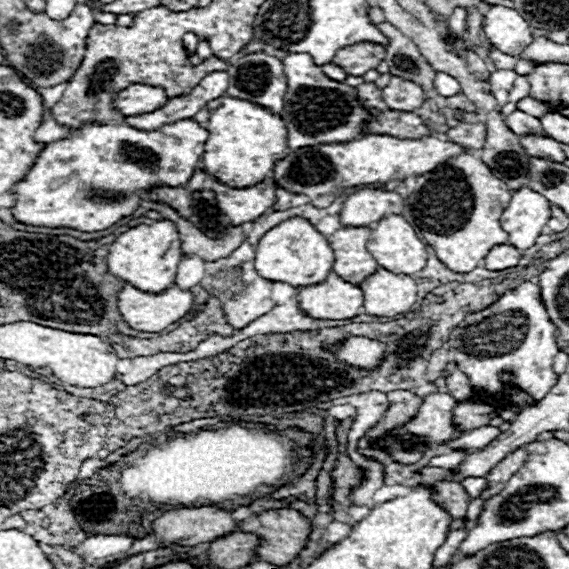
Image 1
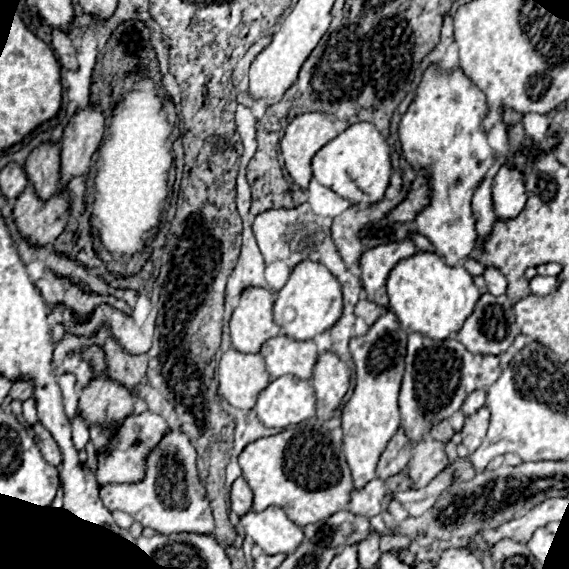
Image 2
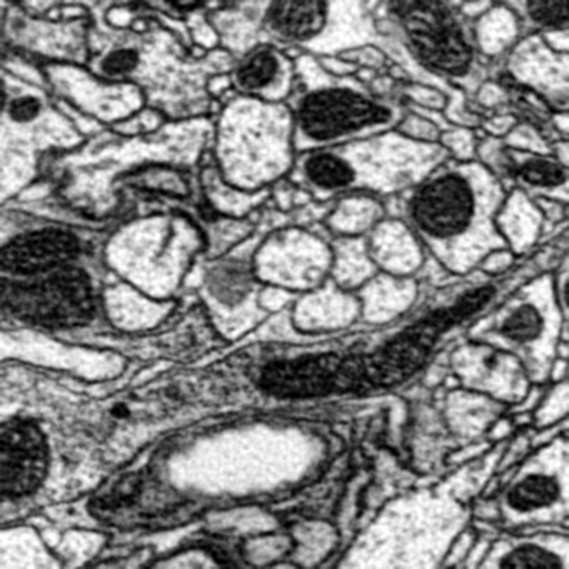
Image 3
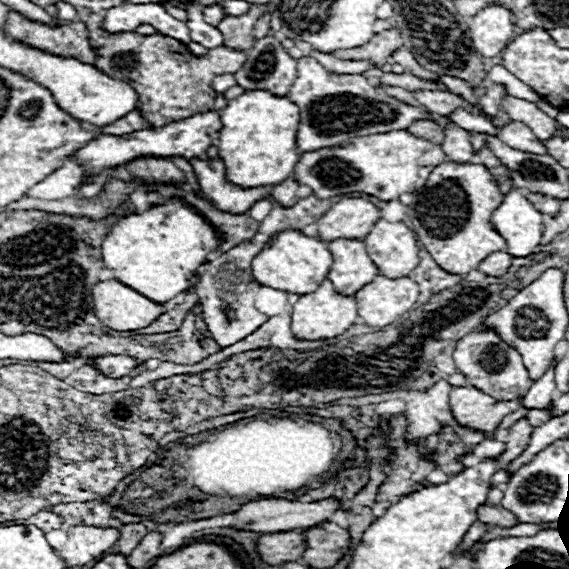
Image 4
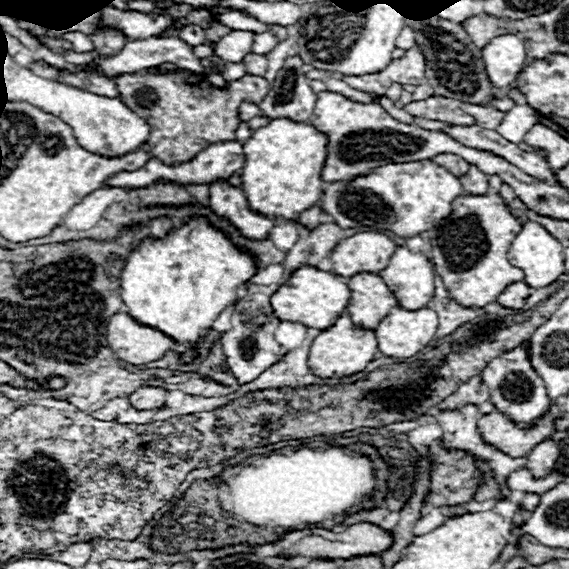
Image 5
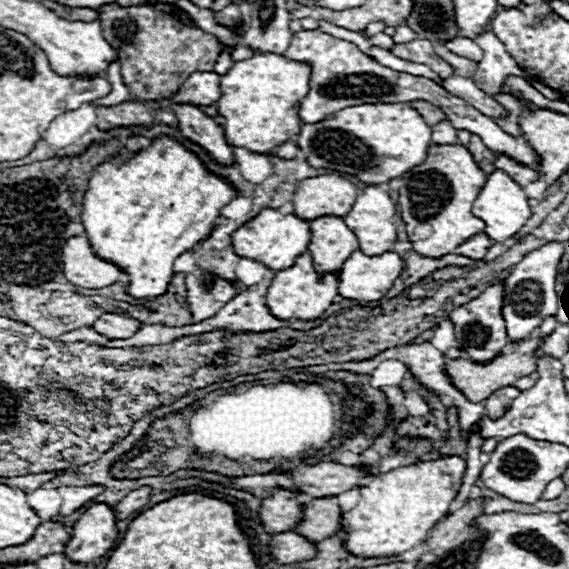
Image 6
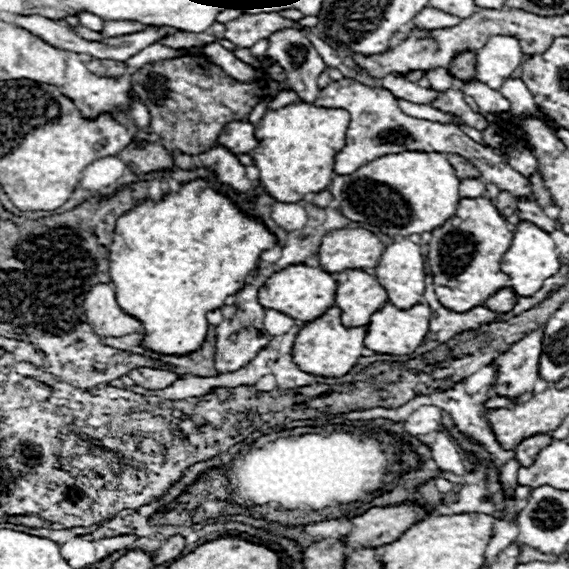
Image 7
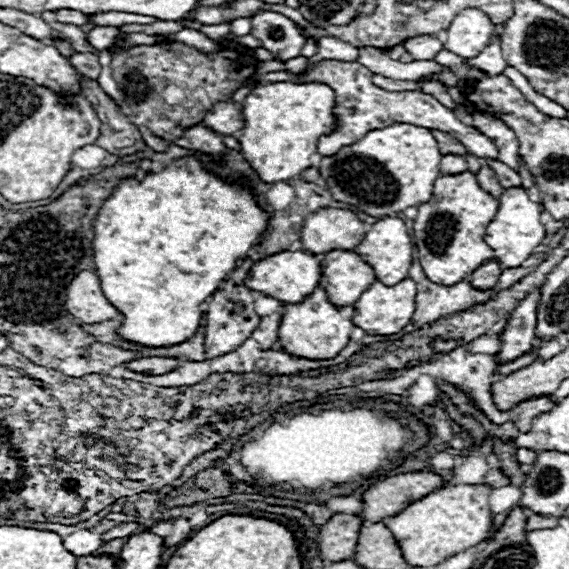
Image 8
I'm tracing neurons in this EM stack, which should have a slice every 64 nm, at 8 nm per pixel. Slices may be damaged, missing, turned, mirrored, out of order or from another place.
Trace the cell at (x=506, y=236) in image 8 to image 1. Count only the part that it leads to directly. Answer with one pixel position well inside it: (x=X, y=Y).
(x=526, y=213)

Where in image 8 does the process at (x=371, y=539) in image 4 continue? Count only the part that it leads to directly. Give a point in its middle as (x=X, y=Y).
(x=458, y=518)

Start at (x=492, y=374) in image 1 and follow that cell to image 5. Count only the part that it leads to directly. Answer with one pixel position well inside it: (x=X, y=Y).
(x=562, y=348)

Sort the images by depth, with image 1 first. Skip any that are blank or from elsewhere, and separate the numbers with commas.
1, 2, 3, 4, 5, 6, 7, 8

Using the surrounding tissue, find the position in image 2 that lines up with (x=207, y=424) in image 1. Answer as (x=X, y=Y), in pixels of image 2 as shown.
(x=176, y=167)

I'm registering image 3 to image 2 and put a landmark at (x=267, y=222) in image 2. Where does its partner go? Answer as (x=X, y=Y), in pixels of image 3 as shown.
(x=231, y=321)

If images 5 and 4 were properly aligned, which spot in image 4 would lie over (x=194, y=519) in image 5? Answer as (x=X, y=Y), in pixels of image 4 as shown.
(x=171, y=486)

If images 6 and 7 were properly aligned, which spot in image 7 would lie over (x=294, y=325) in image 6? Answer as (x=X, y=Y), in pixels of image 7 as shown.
(x=323, y=376)

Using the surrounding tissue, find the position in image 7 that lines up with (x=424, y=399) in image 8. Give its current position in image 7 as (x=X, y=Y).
(x=431, y=425)

